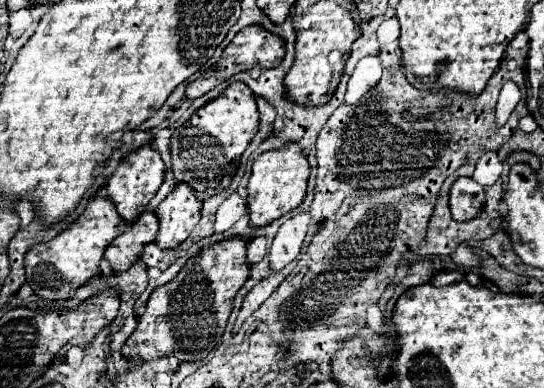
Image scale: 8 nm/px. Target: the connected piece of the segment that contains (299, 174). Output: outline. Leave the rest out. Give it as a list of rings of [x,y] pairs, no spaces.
[[[285,144],[281,150],[271,150],[261,154],[255,164],[247,184],[247,208],[249,208],[249,224],[253,228],[269,226],[273,220],[281,218],[289,210],[295,210],[307,194],[307,178],[309,178],[309,162],[297,144]]]

